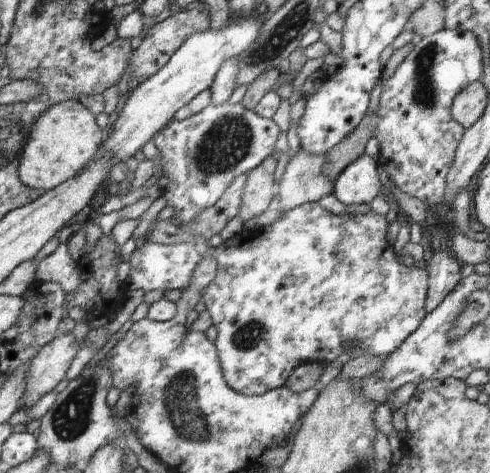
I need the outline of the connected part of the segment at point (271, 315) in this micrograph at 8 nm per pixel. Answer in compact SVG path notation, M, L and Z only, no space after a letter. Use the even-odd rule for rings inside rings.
M306 202L283 213L269 225L256 228L242 236L224 240L222 245L216 247L211 244L211 240L204 238L196 238L192 242L172 244L169 246L146 242L131 255L129 259L130 274L125 281L130 290L143 289L146 292L152 291L152 289L163 289L164 291L168 289L179 289L180 292L183 292L193 279L195 266L208 256L216 258L219 263L218 273L213 283L205 289L204 303L206 309L211 313L213 325L219 331L217 339L214 342L217 344L222 369L225 372L225 378L230 387L247 396L259 396L274 388L284 386L294 367L305 361L318 362L325 365L330 361L334 361L334 359L338 359L342 363L346 363L349 359L358 357L363 353L369 353L370 355L384 359L418 327L420 320L425 316L423 301L426 297L427 273L422 262L408 267L396 261L396 254L393 252L392 246L386 242L387 225L384 216L382 214L376 214L372 210L358 215L335 215L322 208L318 202ZM347 342L357 342L357 346L345 348Z

